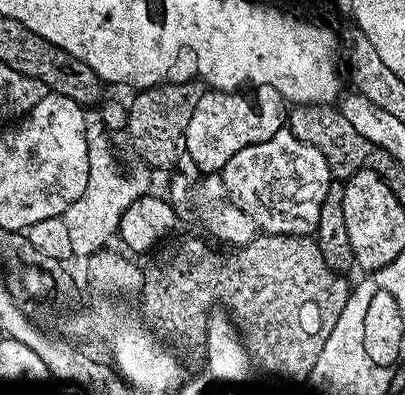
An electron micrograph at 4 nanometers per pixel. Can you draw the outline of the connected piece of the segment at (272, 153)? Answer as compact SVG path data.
M282 131L263 143L255 143L251 147L243 147L227 159L227 163L219 170L223 183L229 188L229 196L241 208L246 209L255 219L258 230L262 234L295 235L307 237L317 232L319 215L323 203L327 199L327 191L331 184L331 174L327 167L327 159L315 147L303 143L294 133Z

